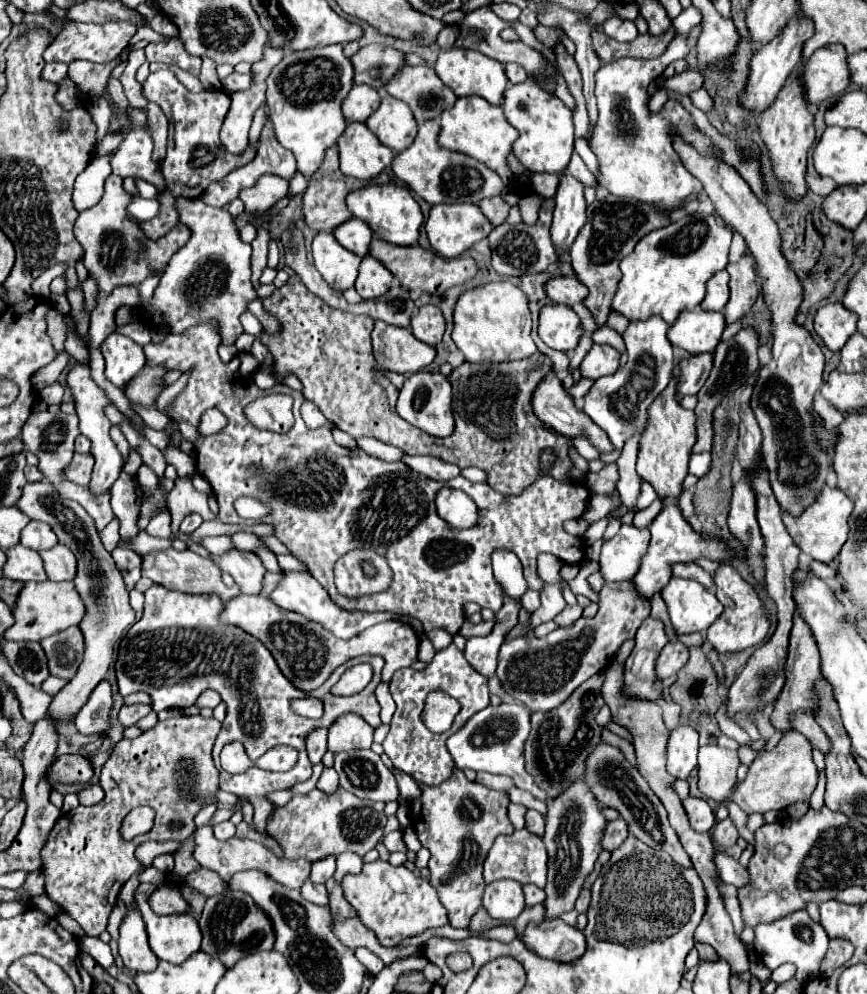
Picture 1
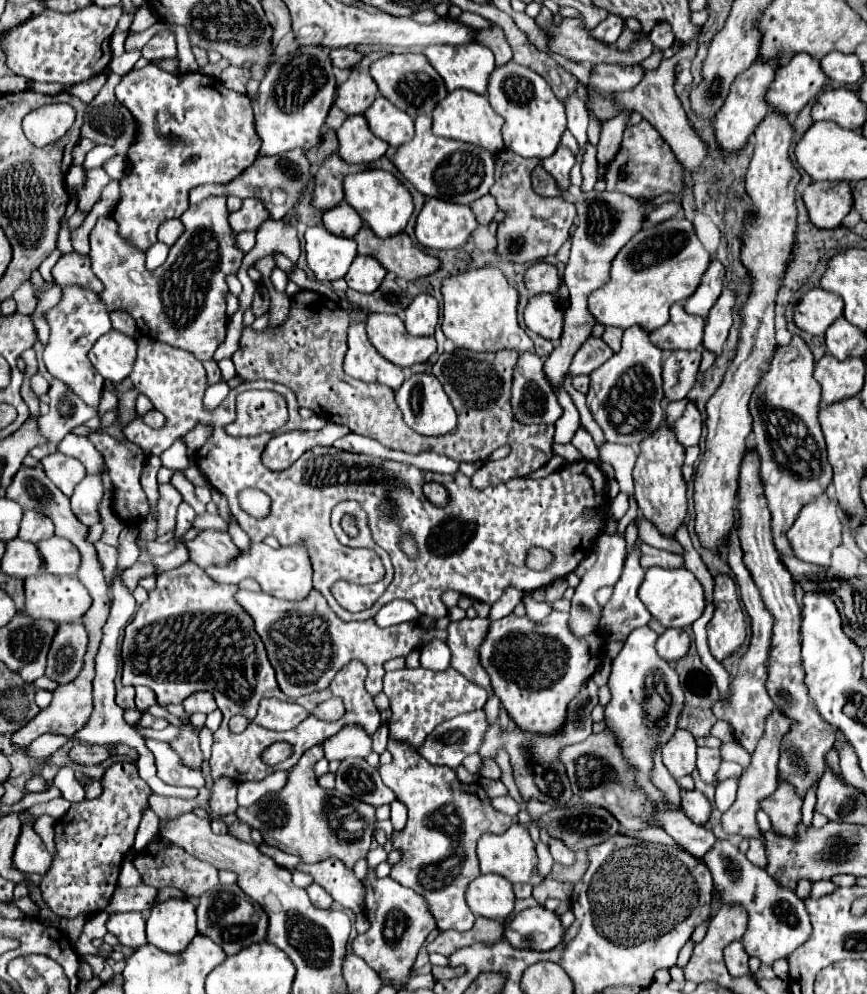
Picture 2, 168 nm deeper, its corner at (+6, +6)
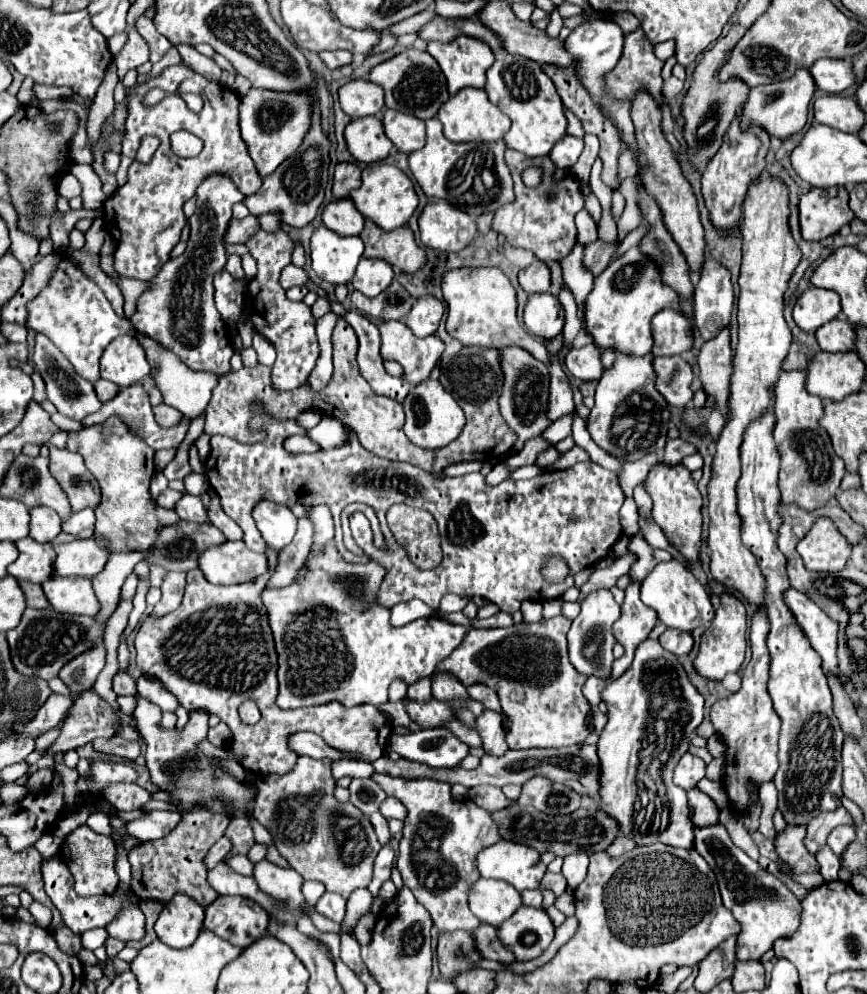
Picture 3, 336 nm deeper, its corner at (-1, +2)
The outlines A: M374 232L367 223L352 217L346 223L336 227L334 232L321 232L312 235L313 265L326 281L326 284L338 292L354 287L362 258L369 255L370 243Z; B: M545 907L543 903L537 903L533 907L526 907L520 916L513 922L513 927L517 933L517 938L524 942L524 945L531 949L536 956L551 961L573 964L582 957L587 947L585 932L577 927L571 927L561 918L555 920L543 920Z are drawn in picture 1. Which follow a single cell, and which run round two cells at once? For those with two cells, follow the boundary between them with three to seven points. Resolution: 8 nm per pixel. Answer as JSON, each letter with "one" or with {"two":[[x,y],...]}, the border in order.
{"A":{"two":[[333,232],[333,236],[345,248],[361,258]]},"B":{"two":[[543,920],[538,923],[531,922],[523,930],[521,940]]}}

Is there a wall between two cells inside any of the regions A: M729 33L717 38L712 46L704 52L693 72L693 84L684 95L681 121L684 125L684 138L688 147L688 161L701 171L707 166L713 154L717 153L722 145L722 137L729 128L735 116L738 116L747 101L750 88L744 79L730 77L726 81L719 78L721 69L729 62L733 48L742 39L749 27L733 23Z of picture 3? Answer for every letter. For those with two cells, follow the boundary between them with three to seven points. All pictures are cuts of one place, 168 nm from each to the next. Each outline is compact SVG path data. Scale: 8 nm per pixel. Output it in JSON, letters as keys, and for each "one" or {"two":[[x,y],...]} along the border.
{"A":"one"}

